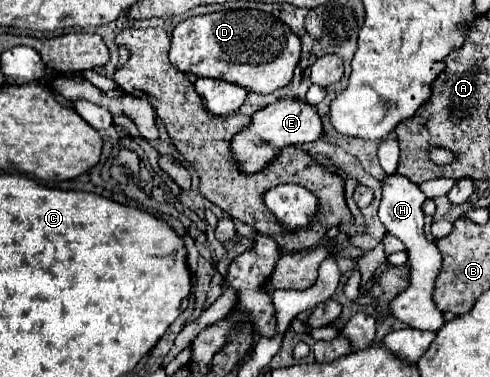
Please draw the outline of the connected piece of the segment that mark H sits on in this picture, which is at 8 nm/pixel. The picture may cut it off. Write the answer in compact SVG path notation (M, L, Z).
M401 174L385 176L381 188L383 188L383 198L379 204L379 218L385 224L387 232L397 236L407 246L407 256L409 256L407 266L411 266L409 286L403 292L399 292L393 300L389 300L389 314L399 322L407 324L409 328L437 332L445 320L443 314L439 314L439 308L435 308L433 304L433 288L435 288L435 276L439 276L439 268L443 264L443 256L439 248L433 242L429 242L423 234L423 220L425 220L423 202L427 200L427 196L419 190L419 186L415 186Z

